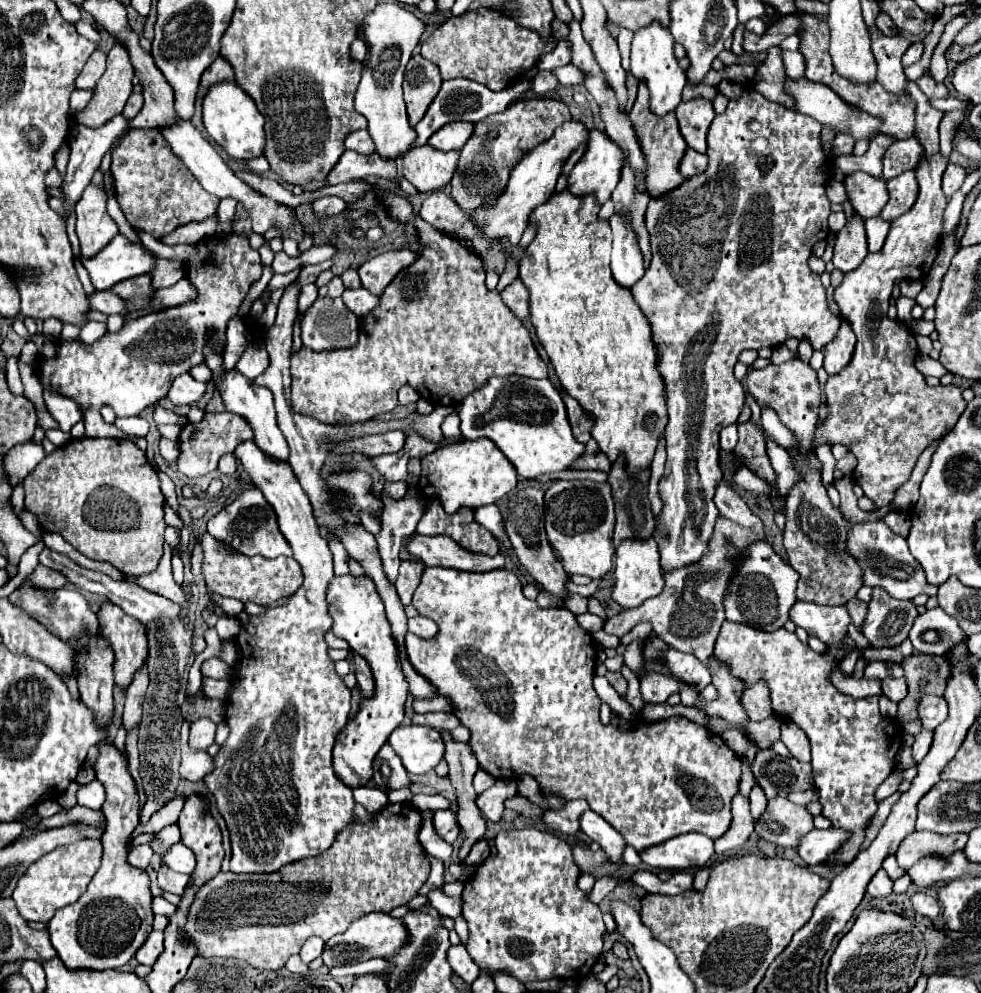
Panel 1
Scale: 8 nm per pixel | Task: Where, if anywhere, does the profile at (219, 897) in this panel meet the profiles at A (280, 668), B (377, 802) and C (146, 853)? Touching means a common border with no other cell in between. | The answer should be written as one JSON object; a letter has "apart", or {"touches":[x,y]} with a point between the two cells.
{"A":{"touches":[300,859]},"B":{"touches":[368,810]},"C":"apart"}

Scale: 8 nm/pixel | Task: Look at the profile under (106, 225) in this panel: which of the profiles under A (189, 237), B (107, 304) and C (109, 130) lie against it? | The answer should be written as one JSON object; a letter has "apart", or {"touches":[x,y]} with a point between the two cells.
{"A":"apart","B":"apart","C":{"touches":[81,194]}}

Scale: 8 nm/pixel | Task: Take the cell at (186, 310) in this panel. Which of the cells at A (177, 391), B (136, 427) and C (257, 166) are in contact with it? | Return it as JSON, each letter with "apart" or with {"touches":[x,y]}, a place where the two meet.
{"A":{"touches":[174,380]},"B":{"touches":[128,416]},"C":"apart"}

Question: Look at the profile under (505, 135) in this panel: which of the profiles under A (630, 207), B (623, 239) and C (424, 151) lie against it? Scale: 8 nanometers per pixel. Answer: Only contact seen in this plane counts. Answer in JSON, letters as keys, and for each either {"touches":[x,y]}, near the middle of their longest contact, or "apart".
{"A":"apart","B":"apart","C":{"touches":[456,166]}}

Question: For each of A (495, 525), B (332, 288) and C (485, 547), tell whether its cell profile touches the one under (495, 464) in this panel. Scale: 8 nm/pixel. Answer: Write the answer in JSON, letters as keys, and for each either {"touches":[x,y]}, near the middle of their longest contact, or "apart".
{"A":{"touches":[484,505]},"B":"apart","C":{"touches":[444,509]}}

